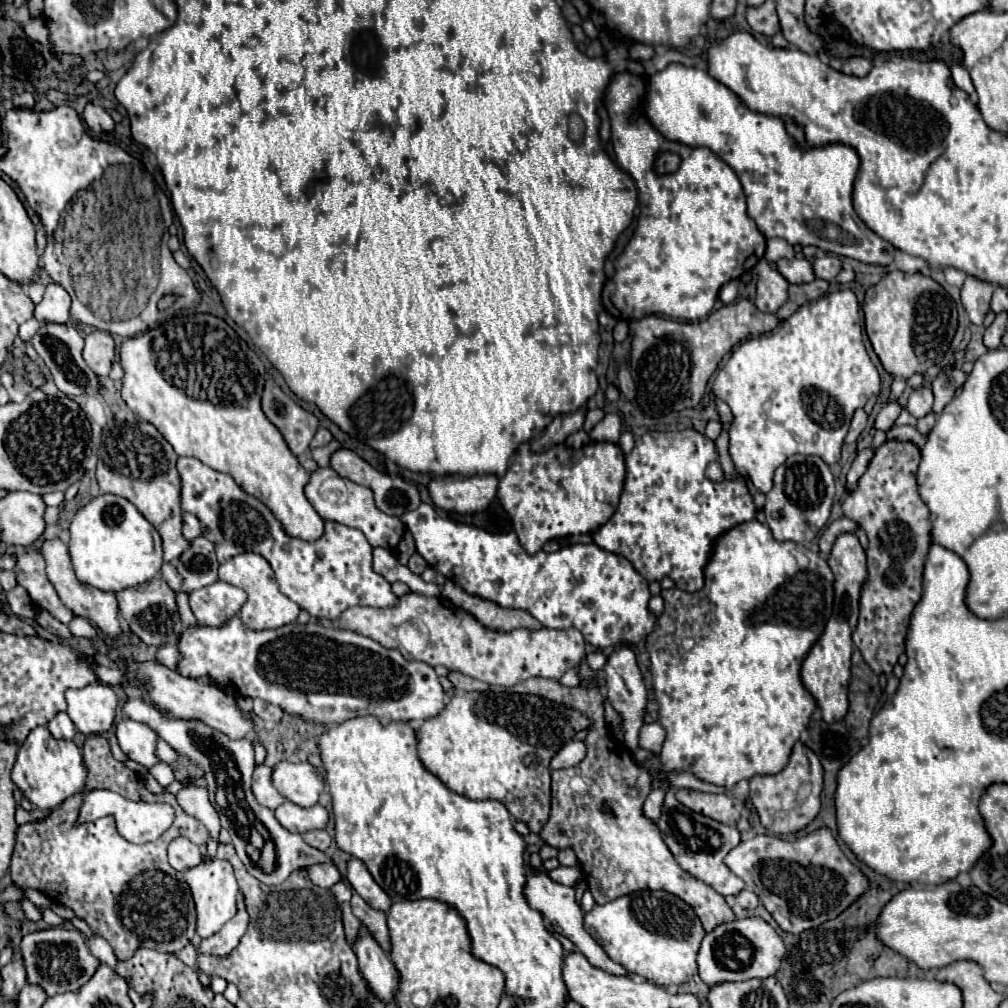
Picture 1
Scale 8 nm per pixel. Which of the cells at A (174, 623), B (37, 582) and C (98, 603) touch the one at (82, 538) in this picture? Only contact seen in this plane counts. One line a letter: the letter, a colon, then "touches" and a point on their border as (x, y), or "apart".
A: touches (139, 584)
B: apart
C: touches (78, 577)

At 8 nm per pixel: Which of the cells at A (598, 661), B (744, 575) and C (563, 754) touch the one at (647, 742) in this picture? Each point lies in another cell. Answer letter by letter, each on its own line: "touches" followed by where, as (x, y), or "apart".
A: apart
B: touches (664, 737)
C: apart

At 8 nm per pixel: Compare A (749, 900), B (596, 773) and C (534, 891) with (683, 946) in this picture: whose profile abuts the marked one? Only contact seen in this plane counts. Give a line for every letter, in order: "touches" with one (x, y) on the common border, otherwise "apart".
A: apart
B: touches (660, 890)
C: touches (602, 947)

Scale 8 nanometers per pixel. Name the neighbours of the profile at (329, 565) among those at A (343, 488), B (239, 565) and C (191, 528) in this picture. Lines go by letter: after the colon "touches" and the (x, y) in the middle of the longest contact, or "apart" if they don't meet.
A: touches (352, 528)
B: touches (273, 573)
C: touches (196, 518)

